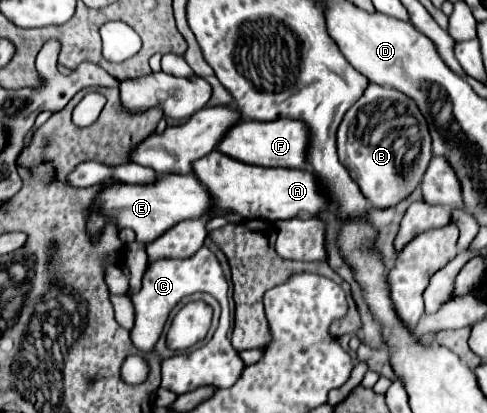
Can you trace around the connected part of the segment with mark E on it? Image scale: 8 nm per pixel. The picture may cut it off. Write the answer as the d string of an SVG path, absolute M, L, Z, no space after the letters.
M165 175L151 185L127 185L127 183L111 185L97 197L97 207L99 213L95 213L89 219L89 231L93 237L97 237L97 233L105 225L103 215L109 215L117 221L119 227L133 229L137 242L149 245L153 243L153 239L159 239L165 231L169 231L177 223L187 219L199 219L201 215L211 213L213 197L207 191L207 187L193 175Z

